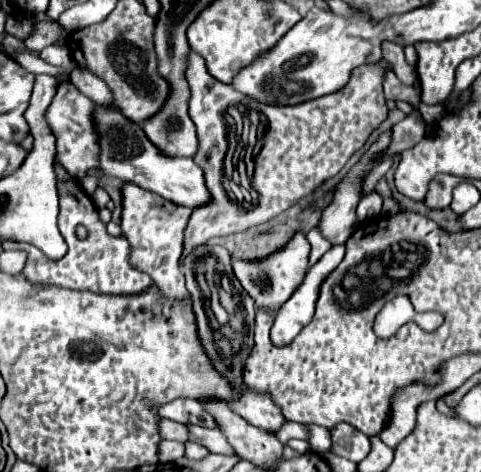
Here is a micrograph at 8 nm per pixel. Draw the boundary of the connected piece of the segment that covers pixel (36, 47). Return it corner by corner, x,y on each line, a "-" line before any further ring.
42,22
42,24
36,24
36,32
24,42
24,46
30,52
40,52
44,46
54,44
60,36
62,36
62,30
58,28
58,22

